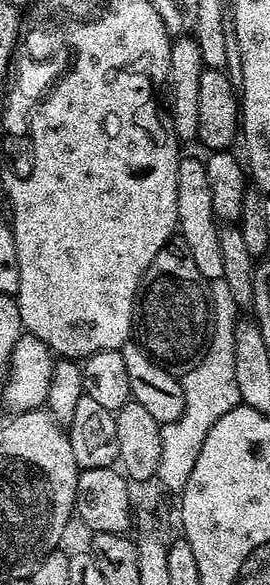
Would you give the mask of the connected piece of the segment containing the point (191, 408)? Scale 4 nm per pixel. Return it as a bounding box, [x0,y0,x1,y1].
[157,278,240,493]

